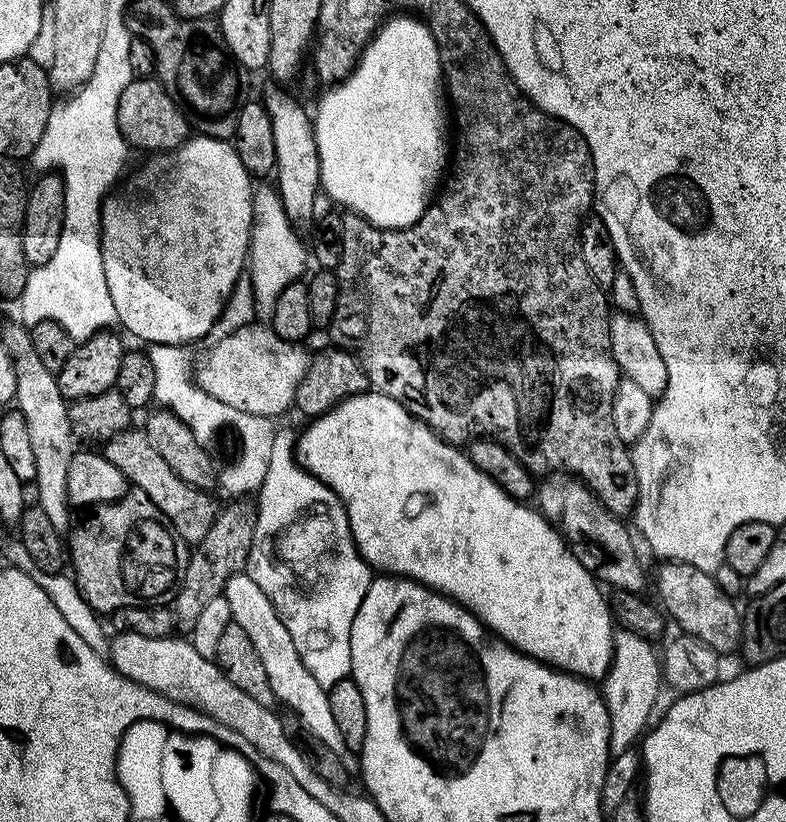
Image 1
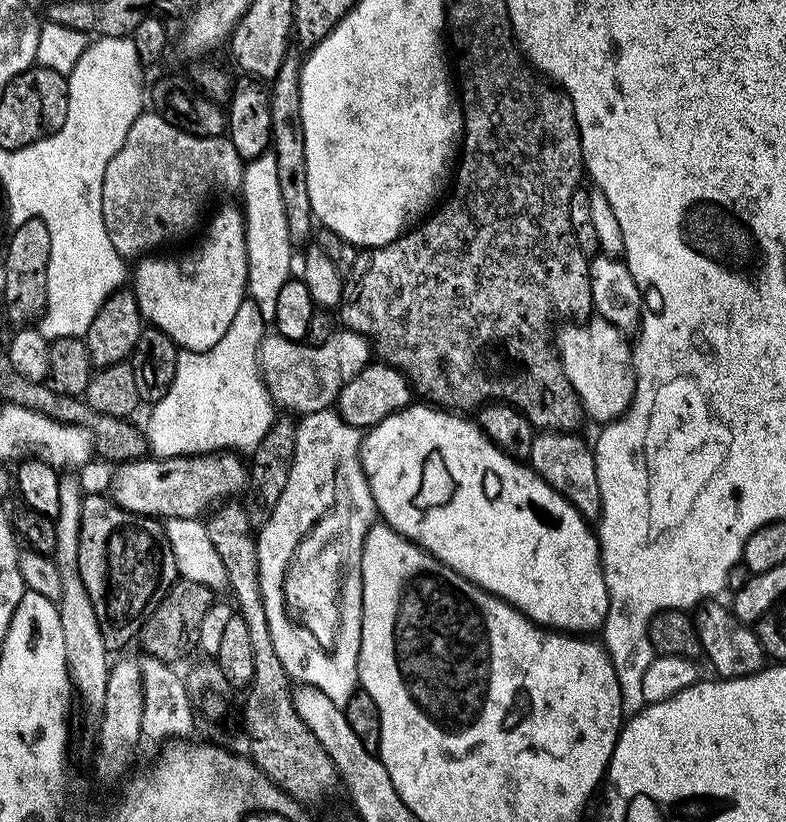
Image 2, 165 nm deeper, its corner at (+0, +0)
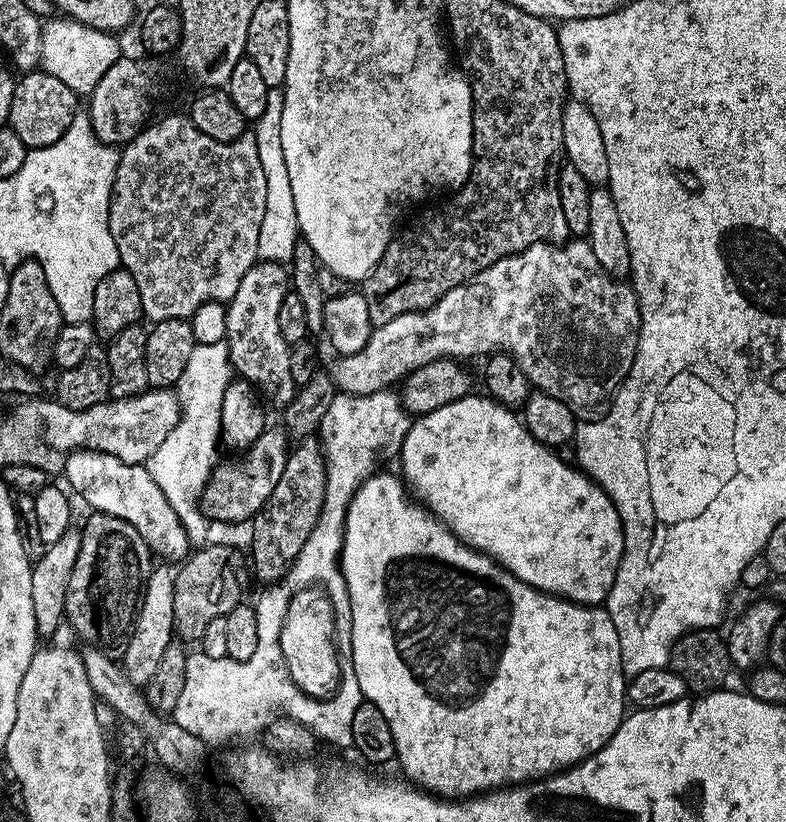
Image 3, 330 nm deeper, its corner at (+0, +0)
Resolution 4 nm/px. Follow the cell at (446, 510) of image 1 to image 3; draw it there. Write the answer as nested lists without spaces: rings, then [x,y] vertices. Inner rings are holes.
[[[488,394],[476,395],[463,396],[458,402],[450,402],[438,410],[426,413],[425,416],[417,416],[413,419],[404,440],[398,444],[401,468],[399,471],[402,473],[407,487],[411,489],[414,496],[414,491],[416,491],[417,497],[415,496],[415,499],[428,511],[434,513],[462,543],[470,544],[473,548],[491,556],[503,568],[513,572],[522,582],[534,586],[540,592],[549,592],[552,596],[561,596],[564,600],[572,600],[575,604],[603,605],[614,586],[614,578],[618,574],[618,566],[622,562],[622,550],[624,549],[624,531],[614,502],[596,485],[596,481],[592,477],[579,467],[573,466],[571,463],[568,465],[559,456],[559,451],[536,441],[528,432],[523,419],[513,409],[500,404]]]

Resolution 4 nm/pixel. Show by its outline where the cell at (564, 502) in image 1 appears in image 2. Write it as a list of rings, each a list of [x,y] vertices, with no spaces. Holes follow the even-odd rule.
[[[574,432],[537,433],[534,437],[529,467],[535,470],[556,492],[561,493],[590,522],[599,519],[601,490],[598,487],[596,458],[593,449]]]

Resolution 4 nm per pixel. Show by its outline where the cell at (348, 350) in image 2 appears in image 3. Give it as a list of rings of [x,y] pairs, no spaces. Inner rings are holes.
[[[572,238],[563,244],[541,242],[531,244],[529,248],[524,248],[520,252],[510,252],[498,262],[491,264],[489,268],[481,270],[471,280],[463,284],[453,284],[452,289],[446,294],[442,294],[442,298],[435,300],[429,308],[424,308],[421,312],[403,312],[394,318],[390,318],[390,322],[375,325],[366,346],[362,346],[362,350],[357,352],[341,355],[339,357],[340,361],[334,366],[331,365],[330,371],[332,380],[339,391],[347,392],[350,395],[372,395],[375,391],[391,389],[393,386],[399,385],[404,377],[409,376],[414,370],[418,370],[418,366],[426,366],[426,362],[434,362],[445,358],[465,358],[464,356],[481,356],[481,358],[484,358],[501,348],[505,353],[511,353],[513,359],[516,360],[517,369],[524,372],[533,389],[556,396],[576,414],[592,411],[592,413],[595,413],[611,401],[617,388],[626,378],[626,374],[636,357],[639,337],[640,307],[638,306],[636,291],[632,289],[631,283],[627,279],[617,278],[609,274],[602,266],[602,262],[598,262],[598,258],[594,258],[594,250],[588,244],[587,239]]]

